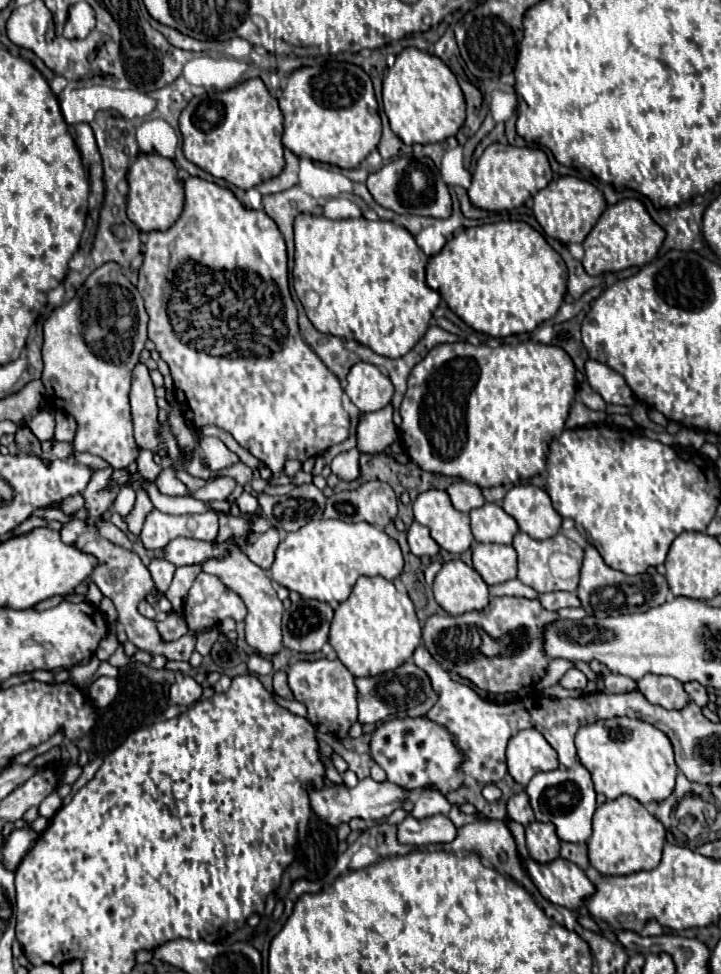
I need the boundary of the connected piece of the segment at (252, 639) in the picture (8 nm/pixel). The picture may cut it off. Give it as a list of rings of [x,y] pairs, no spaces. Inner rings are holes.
[[[229,544],[227,556],[225,558],[211,558],[209,562],[203,564],[203,572],[217,576],[227,588],[237,592],[241,600],[247,606],[247,616],[245,616],[245,640],[247,644],[257,650],[261,656],[273,656],[279,654],[283,644],[281,644],[281,618],[283,618],[283,604],[277,598],[277,592],[271,586],[271,580],[265,576],[263,568],[257,564],[249,562],[245,552],[237,544]]]

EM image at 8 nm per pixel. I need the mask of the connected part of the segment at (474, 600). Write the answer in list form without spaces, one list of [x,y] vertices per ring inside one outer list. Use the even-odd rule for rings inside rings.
[[[451,560],[441,566],[433,582],[433,594],[437,604],[453,616],[483,610],[489,604],[489,586],[463,560]]]

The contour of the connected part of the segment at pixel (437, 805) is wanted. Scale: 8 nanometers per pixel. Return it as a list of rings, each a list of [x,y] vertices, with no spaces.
[[[423,790],[415,798],[415,808],[411,816],[421,820],[427,816],[435,816],[435,814],[447,814],[449,810],[451,810],[451,804],[439,790]]]

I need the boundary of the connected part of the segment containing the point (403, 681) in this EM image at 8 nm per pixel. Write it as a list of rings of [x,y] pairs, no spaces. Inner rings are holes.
[[[411,660],[403,662],[397,670],[389,670],[379,676],[367,676],[367,678],[355,678],[357,686],[357,704],[359,704],[359,722],[361,724],[373,724],[383,722],[391,716],[405,716],[409,708],[415,708],[417,704],[425,702],[431,694],[431,682],[429,676],[417,668]]]

